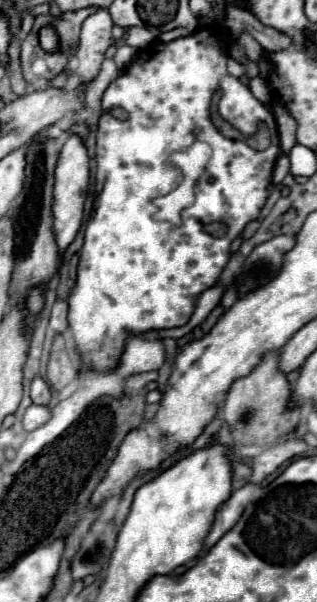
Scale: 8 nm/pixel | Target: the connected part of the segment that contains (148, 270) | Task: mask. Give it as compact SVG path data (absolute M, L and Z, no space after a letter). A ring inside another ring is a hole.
M213 25L213 27L199 27L195 33L187 35L187 37L179 37L179 39L173 39L169 43L163 43L163 41L153 41L151 45L143 47L137 55L137 61L133 61L105 91L103 95L103 115L99 119L99 131L97 131L97 199L95 199L95 207L93 207L93 213L87 221L84 230L84 243L79 251L79 267L77 267L77 283L69 295L69 327L73 331L73 337L75 337L75 343L77 343L77 349L81 351L83 355L83 365L87 367L93 367L93 369L111 369L121 353L121 347L123 347L123 335L125 333L145 333L145 331L151 331L151 329L167 329L167 327L179 327L179 325L185 325L189 315L193 313L193 305L195 305L195 299L199 293L203 293L205 289L213 287L223 271L223 267L227 265L229 261L229 255L231 255L231 243L233 239L245 229L245 225L253 219L259 217L265 201L267 201L267 187L271 183L271 177L273 177L273 167L275 167L275 159L279 157L281 149L279 149L279 133L277 133L277 123L275 123L275 117L273 113L263 105L259 103L253 93L249 91L247 85L243 85L237 77L229 75L227 71L227 29L225 27L219 27L219 25ZM221 89L221 97L215 101L215 109L219 113L219 117L223 121L227 121L231 127L235 127L239 133L243 133L245 137L251 137L257 133L259 125L265 123L271 131L271 147L265 149L265 151L255 151L253 147L247 145L247 141L243 139L229 139L225 137L219 127L213 123L213 117L211 117L211 111L213 111L213 93ZM195 141L205 141L211 145L213 149L213 157L205 169L205 173L199 177L197 181L197 187L195 187L195 203L191 207L187 207L183 213L181 213L181 225L173 225L169 221L157 221L153 219L151 215L157 211L157 207L153 205L153 199L157 195L167 195L169 191L173 191L177 185L179 185L179 171L175 171L173 165L169 165L169 153L177 153L177 151L185 151L187 147L191 147ZM209 223L225 223L229 229L227 229L227 235L217 239L213 235L207 233L207 225Z

